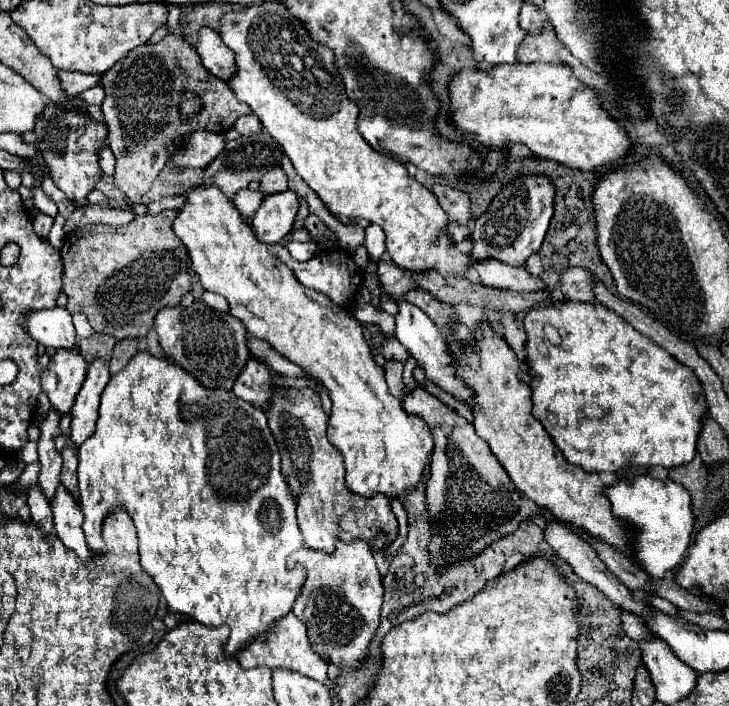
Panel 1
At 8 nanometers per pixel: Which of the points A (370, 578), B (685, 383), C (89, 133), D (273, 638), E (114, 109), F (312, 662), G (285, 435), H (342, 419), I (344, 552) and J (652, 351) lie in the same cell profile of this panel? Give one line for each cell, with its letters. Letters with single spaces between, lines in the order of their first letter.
A I
B J
C
D F
E
G
H

